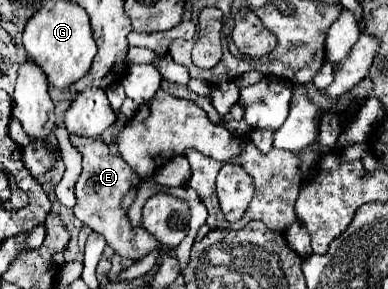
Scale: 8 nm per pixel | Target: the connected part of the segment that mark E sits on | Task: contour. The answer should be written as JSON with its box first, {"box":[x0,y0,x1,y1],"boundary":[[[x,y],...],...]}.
{"box":[69,135,161,261],"boundary":[[[69,135],[69,139],[71,139],[71,145],[83,155],[83,169],[75,183],[75,197],[77,197],[77,205],[73,209],[75,217],[83,225],[91,227],[93,231],[103,233],[103,237],[107,239],[107,245],[111,245],[115,253],[119,253],[121,257],[137,261],[145,257],[149,251],[159,249],[161,243],[143,227],[131,227],[127,215],[121,211],[121,197],[131,187],[137,187],[141,183],[139,177],[131,173],[131,167],[119,155],[111,155],[109,143],[105,143],[103,137],[87,139],[79,135]]]}

